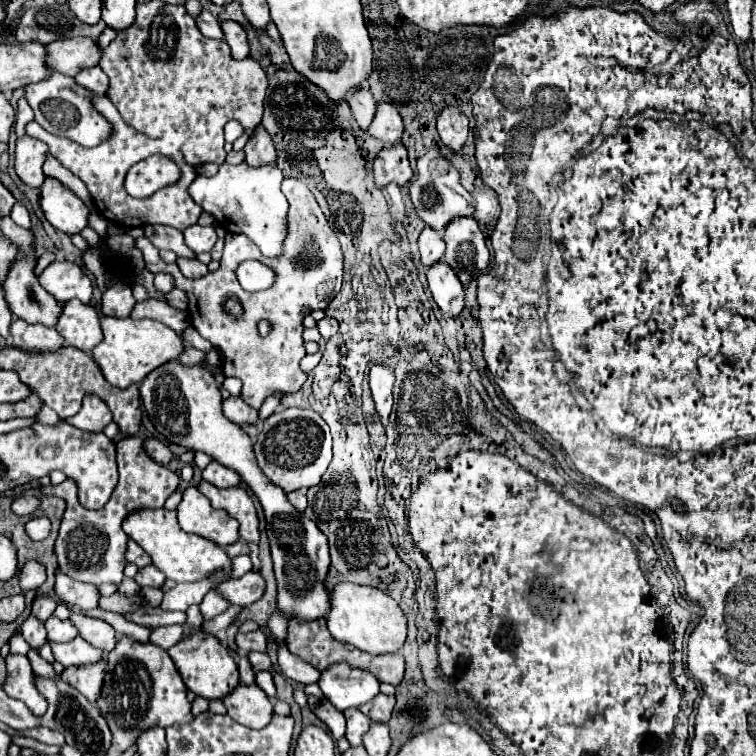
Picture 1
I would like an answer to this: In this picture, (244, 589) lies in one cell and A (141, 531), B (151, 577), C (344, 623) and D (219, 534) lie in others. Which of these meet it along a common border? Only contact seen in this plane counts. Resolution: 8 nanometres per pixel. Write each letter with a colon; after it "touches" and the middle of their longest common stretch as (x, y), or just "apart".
A: touches (222, 582)
B: apart
C: apart
D: apart

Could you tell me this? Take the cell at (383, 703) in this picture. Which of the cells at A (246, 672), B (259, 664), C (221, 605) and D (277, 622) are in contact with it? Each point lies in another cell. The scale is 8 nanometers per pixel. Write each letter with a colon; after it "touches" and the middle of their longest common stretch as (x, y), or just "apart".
A: apart
B: apart
C: apart
D: apart

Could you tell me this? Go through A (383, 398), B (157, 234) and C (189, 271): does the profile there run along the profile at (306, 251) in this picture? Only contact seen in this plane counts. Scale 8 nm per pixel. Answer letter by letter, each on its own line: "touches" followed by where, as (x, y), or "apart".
A: apart
B: touches (151, 243)
C: touches (188, 277)

